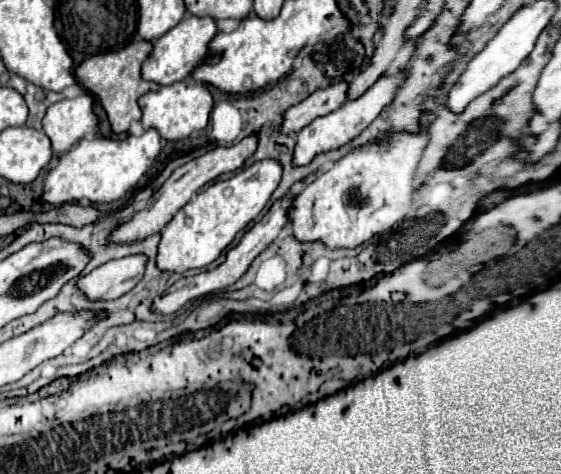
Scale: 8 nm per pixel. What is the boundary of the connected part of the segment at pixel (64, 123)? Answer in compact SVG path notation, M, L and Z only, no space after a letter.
M86 92L52 104L42 118L42 130L50 138L54 152L68 152L78 140L96 134L96 126L92 96Z

